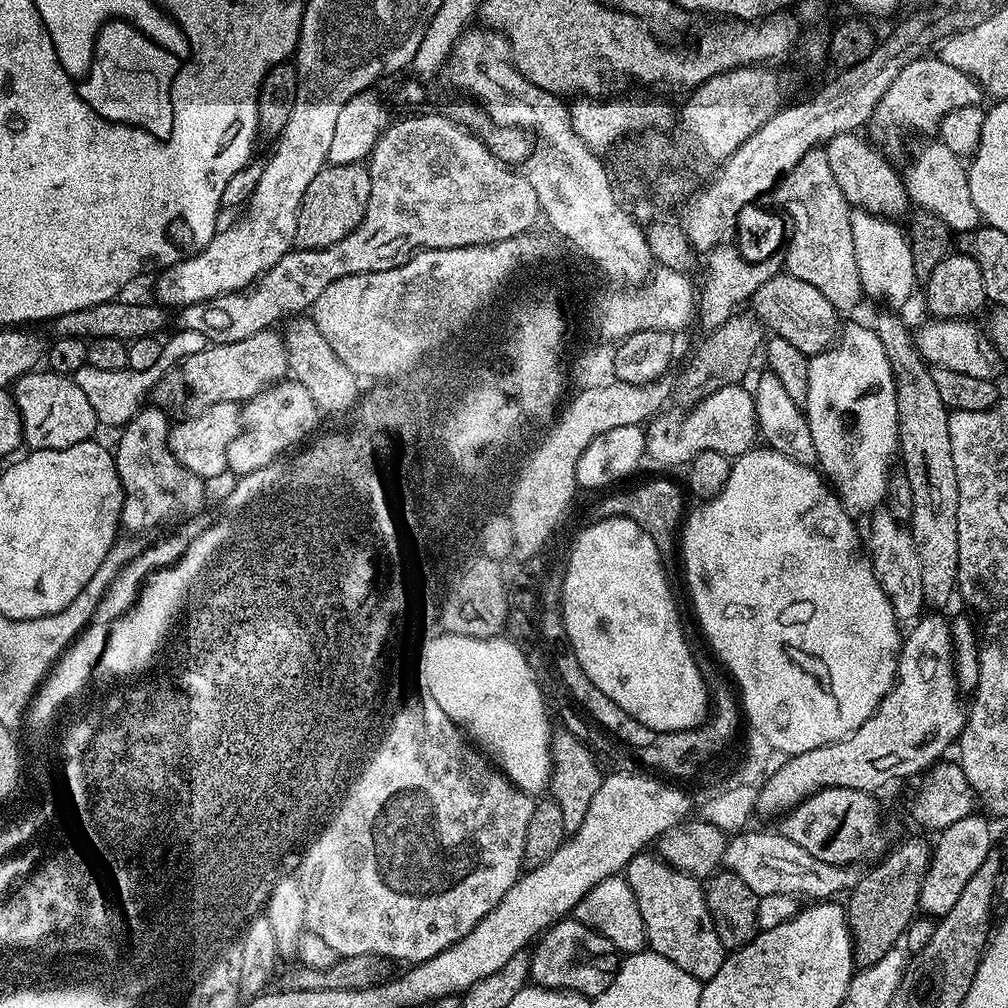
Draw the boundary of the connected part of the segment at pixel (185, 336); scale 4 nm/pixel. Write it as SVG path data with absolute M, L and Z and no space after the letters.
M201 329L182 330L167 340L148 370L135 368L135 366L129 366L122 370L94 370L85 366L76 371L74 379L78 390L82 390L82 394L86 394L86 398L90 398L90 406L94 406L96 419L101 425L123 426L140 411L142 405L149 399L153 386L166 373L173 371L184 358L200 353L207 346L207 336Z

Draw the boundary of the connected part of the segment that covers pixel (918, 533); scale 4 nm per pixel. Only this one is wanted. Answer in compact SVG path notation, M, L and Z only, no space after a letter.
M880 316L870 324L873 332L878 334L882 346L888 355L892 367L892 377L896 383L896 405L900 419L899 459L904 459L903 475L910 482L912 491L912 519L910 531L912 541L917 546L920 567L922 569L923 598L927 607L938 610L950 600L955 593L958 568L958 478L954 474L954 454L950 454L949 409L938 395L938 386L934 386L932 368L924 363L916 349L913 333L896 316Z

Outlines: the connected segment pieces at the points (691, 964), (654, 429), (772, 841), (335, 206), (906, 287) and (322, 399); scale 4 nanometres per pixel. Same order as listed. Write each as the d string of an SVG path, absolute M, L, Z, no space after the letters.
M637 854L626 869L628 885L630 890L634 890L638 910L642 910L642 922L648 935L647 947L662 954L662 958L670 958L674 966L682 966L682 970L696 980L706 982L722 970L726 949L710 918L704 884L655 855L648 855Z
M743 383L722 387L704 400L698 401L681 422L676 416L660 414L647 425L646 452L660 464L687 465L697 452L714 450L718 454L735 458L748 452L757 443L756 397L744 389Z
M741 831L733 835L725 848L723 867L727 871L738 874L746 886L756 891L757 896L770 894L786 894L803 898L812 896L817 901L824 902L829 898L836 898L839 892L847 893L856 887L862 879L861 869L846 864L831 864L818 862L802 846L790 842L790 838L781 836L779 831L748 832Z
M363 163L328 164L318 174L314 174L314 182L306 186L306 194L302 194L302 206L298 210L298 230L296 231L296 248L325 248L334 246L334 242L342 242L346 234L350 234L362 222L366 208L370 202L370 174Z
M863 210L853 211L850 218L850 226L854 234L854 258L858 258L858 274L862 282L862 290L867 299L885 300L888 304L900 308L912 296L916 288L918 277L914 270L914 258L912 257L912 244L908 240L907 231L899 228L895 219L887 216L875 216L872 212Z
M296 318L288 329L283 329L284 344L288 347L288 367L291 375L306 390L310 390L310 398L314 398L316 407L321 413L344 412L347 408L355 409L362 396L361 381L330 350L326 338L318 330L318 326L310 318Z

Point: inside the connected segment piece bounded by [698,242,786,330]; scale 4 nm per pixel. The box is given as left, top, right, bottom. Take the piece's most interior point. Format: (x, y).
(731, 279)

